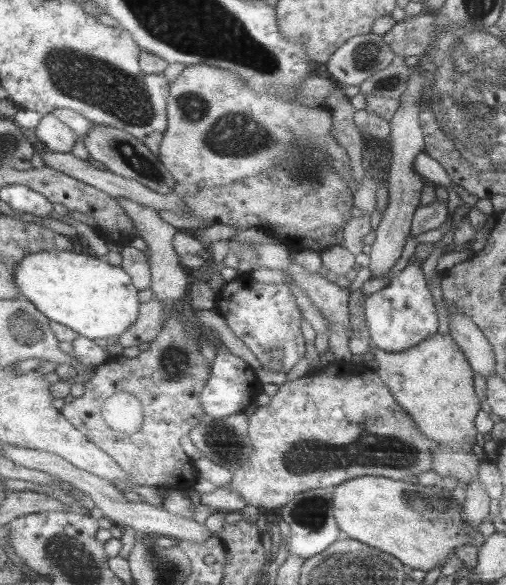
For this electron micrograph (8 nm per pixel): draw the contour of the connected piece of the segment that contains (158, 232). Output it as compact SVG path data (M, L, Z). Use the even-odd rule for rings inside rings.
M135 201L124 202L127 213L134 219L136 227L139 229L139 237L146 241L149 246L148 256L152 264L154 273L154 284L152 289L155 292L156 299L159 301L173 301L183 299L189 293L189 271L184 265L181 265L183 257L178 253L175 247L174 239L182 231L175 224L165 221L161 216L160 209L151 205L139 204Z

